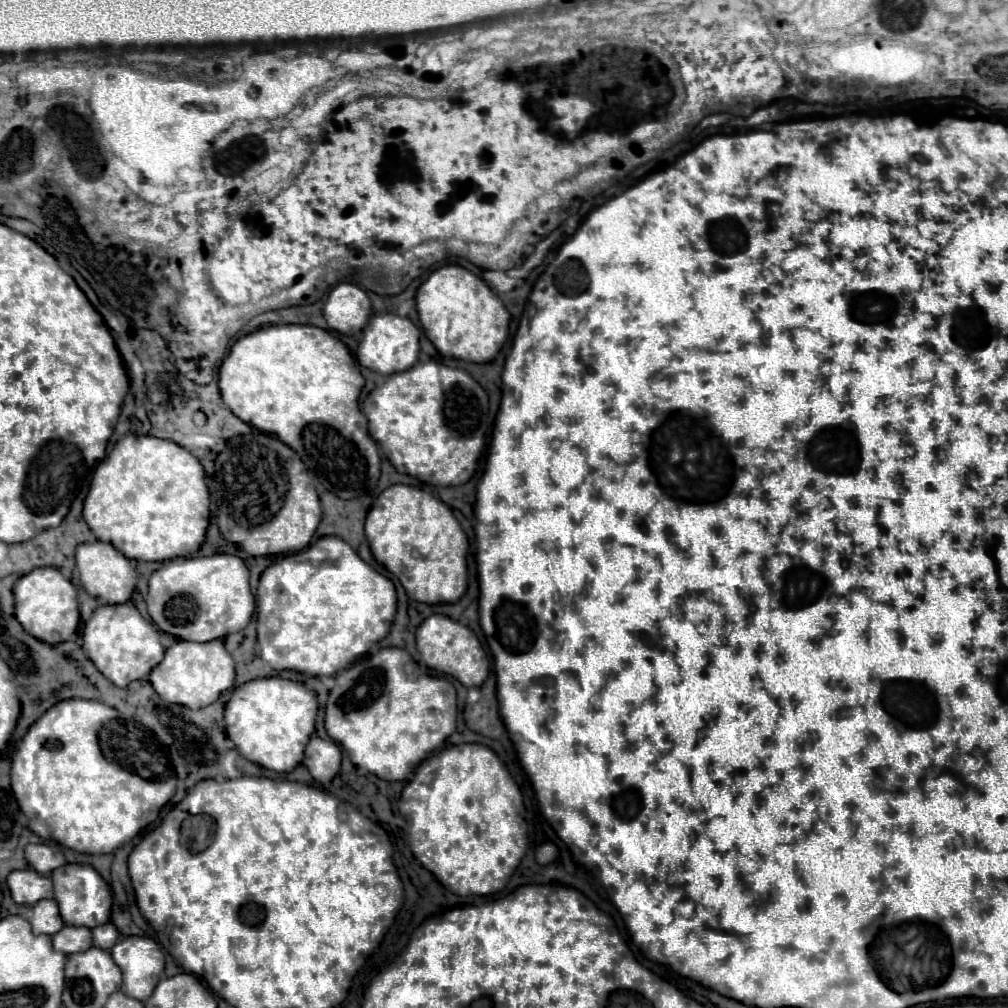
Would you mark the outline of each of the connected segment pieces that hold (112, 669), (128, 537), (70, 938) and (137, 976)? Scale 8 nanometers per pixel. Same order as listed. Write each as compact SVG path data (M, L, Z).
M132 602L96 608L84 626L82 640L84 654L118 688L126 688L130 682L146 678L150 670L164 658L164 648L158 640L158 628L148 622Z
M128 434L118 440L112 452L96 466L82 516L98 540L114 544L114 548L130 560L162 562L176 556L186 558L200 550L208 528L210 496L204 482L204 468L198 458L172 440Z
M64 926L60 932L52 936L52 946L58 952L72 954L72 952L84 952L92 946L92 932L88 928L78 926Z
M126 936L112 948L112 958L122 970L122 992L146 1000L164 970L164 952L152 938Z

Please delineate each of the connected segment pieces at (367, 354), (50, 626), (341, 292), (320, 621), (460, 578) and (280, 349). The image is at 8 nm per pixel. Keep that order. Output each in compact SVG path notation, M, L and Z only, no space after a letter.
M376 314L370 318L370 322L364 328L364 336L358 346L356 358L364 368L370 368L380 374L404 372L418 360L418 352L420 352L418 338L420 338L420 330L414 326L410 318L402 318L398 314Z
M44 566L24 574L14 586L14 598L16 598L16 618L30 636L46 644L60 644L74 636L80 622L76 588L68 578L60 574L58 568Z
M348 282L334 286L324 304L324 318L328 322L328 328L340 334L360 332L370 314L368 294Z
M322 536L308 548L268 566L260 576L256 602L260 658L274 670L296 670L310 676L332 676L336 670L346 668L356 656L368 652L372 644L388 634L396 614L396 590L392 580L372 570L358 558L352 546L338 536Z
M404 484L386 488L372 504L364 526L378 564L394 574L408 596L426 604L454 604L466 592L468 538L452 510L432 494Z
M274 324L246 334L234 342L218 370L218 388L228 410L242 422L262 432L276 434L302 458L304 466L318 476L326 490L344 500L372 492L380 478L378 448L368 434L366 416L358 404L362 386L364 376L356 368L346 344L328 330L308 324Z

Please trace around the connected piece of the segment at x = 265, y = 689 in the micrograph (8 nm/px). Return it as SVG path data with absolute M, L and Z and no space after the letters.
M256 678L238 686L226 702L224 722L226 734L236 744L238 752L254 764L276 772L292 772L306 748L306 740L314 732L318 714L316 694L304 684L284 678Z

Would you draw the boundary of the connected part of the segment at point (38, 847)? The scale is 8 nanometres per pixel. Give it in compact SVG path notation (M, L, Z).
M28 844L24 848L24 856L26 856L30 868L34 868L36 872L40 872L44 876L48 876L48 872L66 864L64 854L52 844Z

